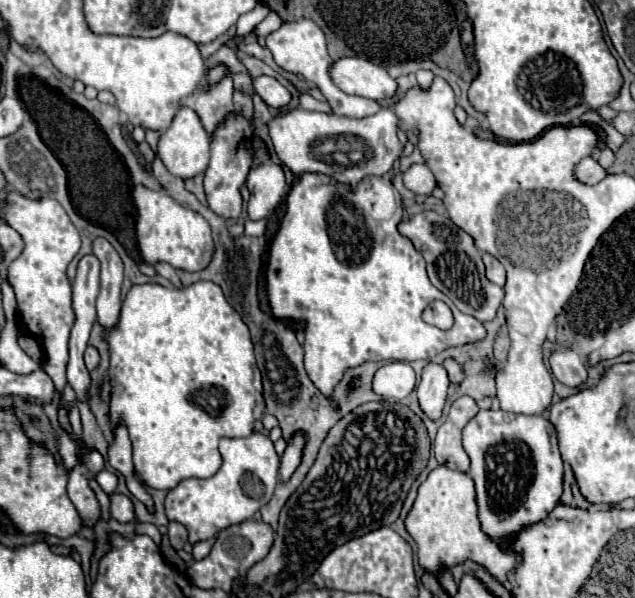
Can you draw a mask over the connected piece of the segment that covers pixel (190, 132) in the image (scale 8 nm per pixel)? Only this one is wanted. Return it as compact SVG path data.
M188 106L180 108L180 112L176 114L172 126L160 134L156 154L164 162L168 172L178 176L178 178L194 178L196 174L200 174L200 172L204 172L208 168L208 162L210 162L210 138L206 134L198 114L192 108L188 108Z

